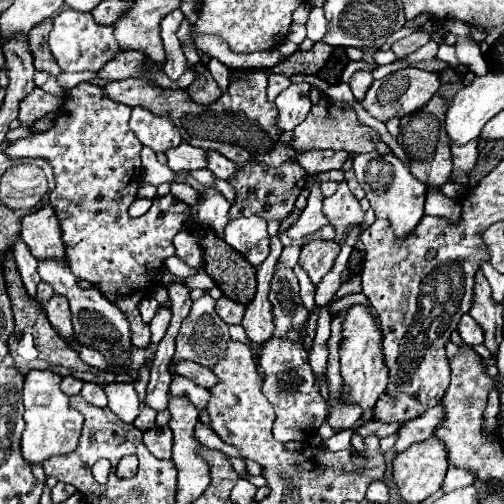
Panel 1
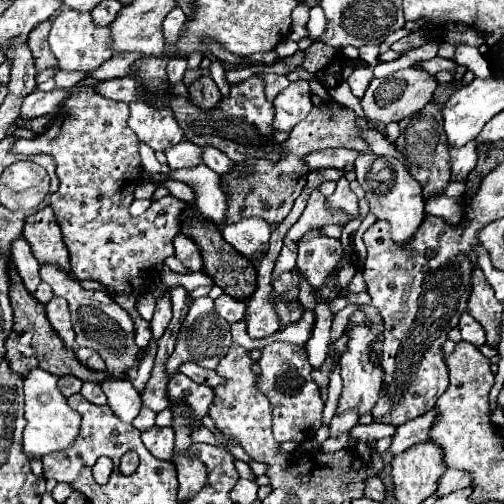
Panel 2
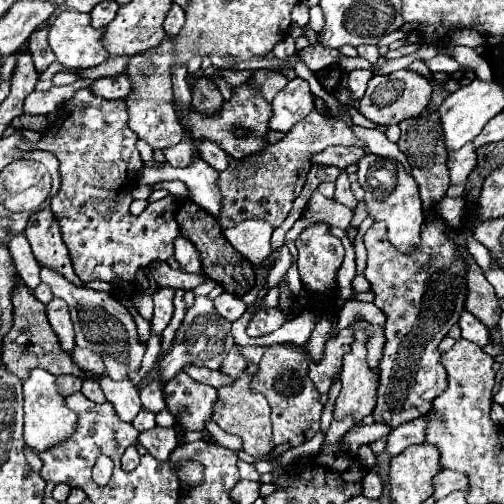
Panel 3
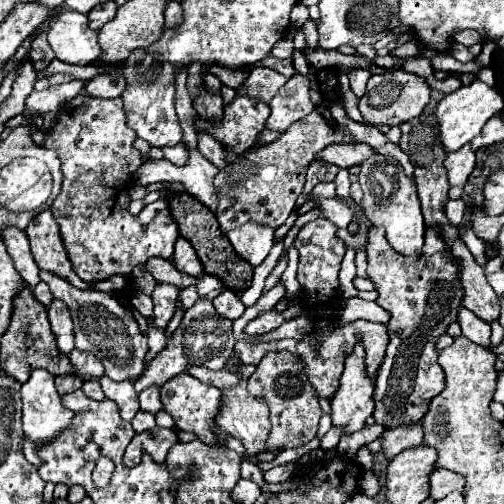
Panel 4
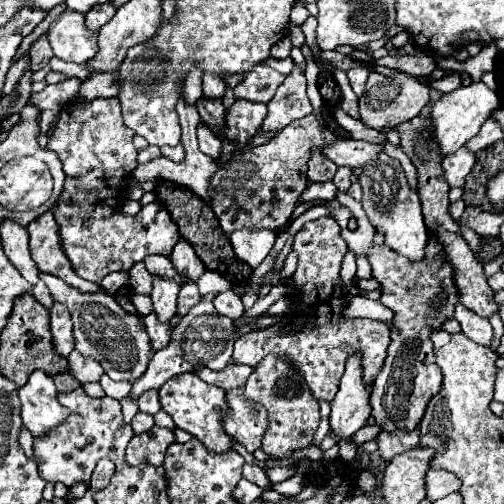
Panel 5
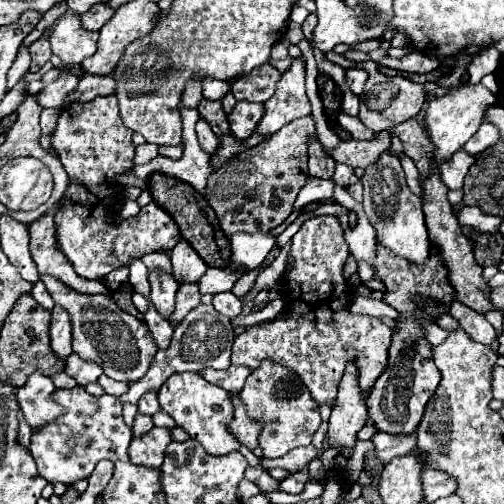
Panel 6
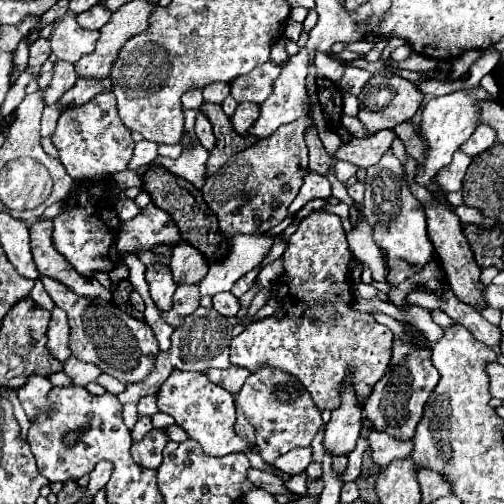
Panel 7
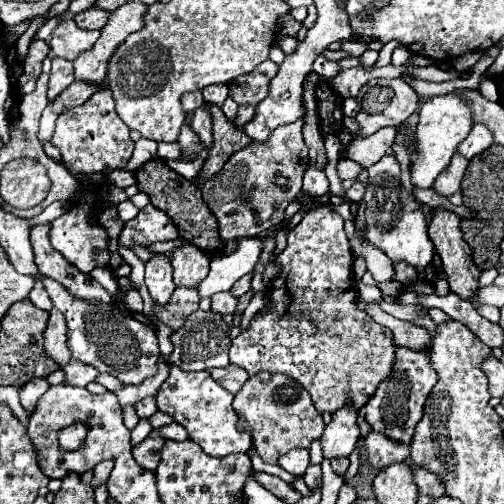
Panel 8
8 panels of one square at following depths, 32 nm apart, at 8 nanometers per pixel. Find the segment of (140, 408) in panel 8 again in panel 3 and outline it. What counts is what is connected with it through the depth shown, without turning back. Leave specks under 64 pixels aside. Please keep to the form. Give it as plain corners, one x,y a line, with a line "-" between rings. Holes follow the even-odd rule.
152,382
146,388
140,390
140,400
142,400
142,408
150,410
150,412
160,412
166,408
164,398
162,398
162,384
160,382

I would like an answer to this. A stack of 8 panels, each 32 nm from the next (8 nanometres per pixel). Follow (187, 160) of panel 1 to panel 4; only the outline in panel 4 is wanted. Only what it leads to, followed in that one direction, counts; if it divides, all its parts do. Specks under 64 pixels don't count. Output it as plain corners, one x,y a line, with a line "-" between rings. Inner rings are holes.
182,142
176,144
176,146
172,146
172,148
164,146
162,152
164,152
164,158
168,158
172,164
184,164
184,160
188,156
188,152
186,152
186,148
184,148

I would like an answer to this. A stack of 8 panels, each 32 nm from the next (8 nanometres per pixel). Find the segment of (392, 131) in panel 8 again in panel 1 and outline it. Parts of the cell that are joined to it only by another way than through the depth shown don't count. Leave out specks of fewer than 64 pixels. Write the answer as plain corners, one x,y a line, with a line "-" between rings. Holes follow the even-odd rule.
312,150
312,152
296,156
296,160
302,164
302,168
306,168
308,174
342,168
344,162
350,158
352,158
352,154
346,150

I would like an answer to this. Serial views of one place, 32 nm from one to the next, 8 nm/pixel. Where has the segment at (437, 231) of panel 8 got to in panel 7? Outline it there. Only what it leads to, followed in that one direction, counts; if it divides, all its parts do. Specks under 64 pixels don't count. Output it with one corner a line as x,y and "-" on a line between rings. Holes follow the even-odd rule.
430,204
426,206
426,218
428,218
428,236
436,248
436,256
440,258
442,270
446,272
446,282
450,290
466,304
482,308
482,290
484,286
480,284
480,268
474,264
474,256
470,250
470,244
466,242
462,234
462,224
460,218
446,206
446,204

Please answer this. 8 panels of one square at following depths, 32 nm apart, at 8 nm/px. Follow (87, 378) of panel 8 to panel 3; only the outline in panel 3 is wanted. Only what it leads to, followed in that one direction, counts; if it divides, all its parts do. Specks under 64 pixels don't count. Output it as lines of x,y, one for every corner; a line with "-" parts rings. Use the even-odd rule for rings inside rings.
74,348
72,350
72,360
88,376
102,376
104,374
104,362
94,352
88,352
84,348

